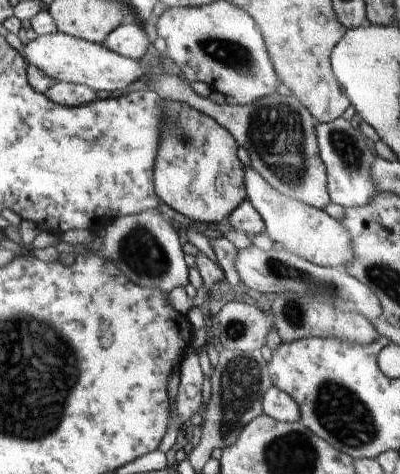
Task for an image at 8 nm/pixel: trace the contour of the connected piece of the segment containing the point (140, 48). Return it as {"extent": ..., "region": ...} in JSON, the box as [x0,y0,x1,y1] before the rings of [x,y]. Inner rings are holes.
{"extent":[102,24,149,60],"region":[[[121,24],[105,37],[102,45],[123,57],[143,60],[149,46],[147,33],[142,25]]]}

